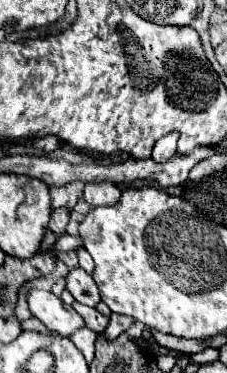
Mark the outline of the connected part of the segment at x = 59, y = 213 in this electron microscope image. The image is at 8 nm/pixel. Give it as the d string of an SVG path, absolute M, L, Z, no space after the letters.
M54 209L52 211L52 217L50 217L50 225L48 229L54 233L54 235L64 235L66 233L66 225L68 225L68 219L70 219L70 211L64 211L64 209Z

